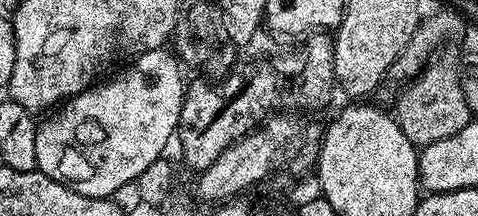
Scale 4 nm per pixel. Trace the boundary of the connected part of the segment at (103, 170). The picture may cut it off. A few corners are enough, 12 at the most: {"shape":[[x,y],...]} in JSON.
{"shape":[[140,54],[39,124],[37,172],[113,197],[160,160],[183,66]]}

